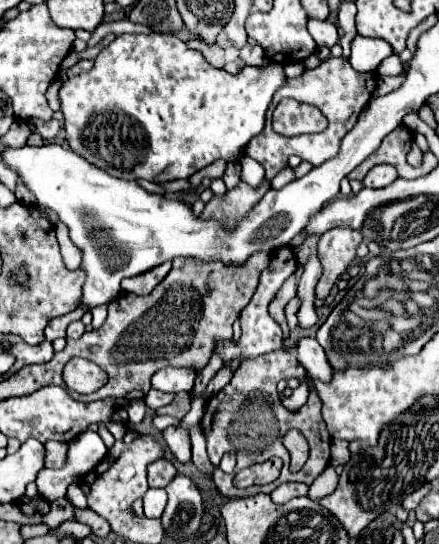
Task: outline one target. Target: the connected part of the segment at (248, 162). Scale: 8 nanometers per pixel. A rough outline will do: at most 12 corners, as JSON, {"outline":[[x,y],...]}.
{"outline":[[245,153],[241,181],[259,187],[265,177],[263,167]]}

